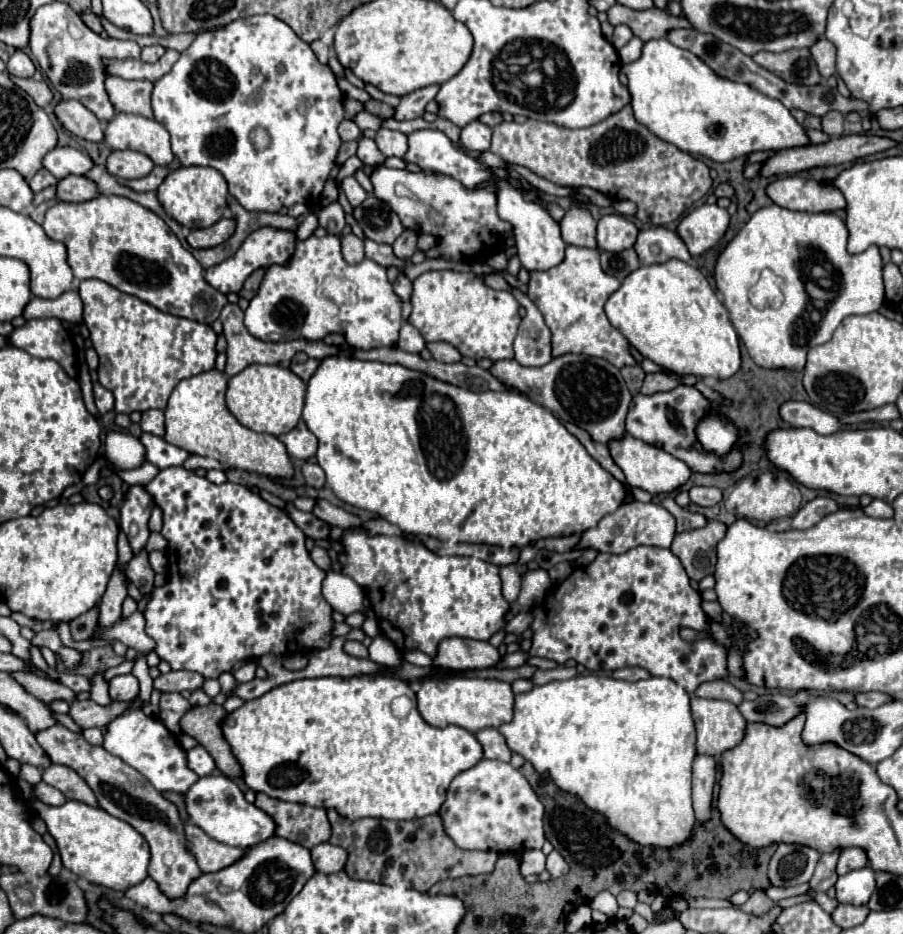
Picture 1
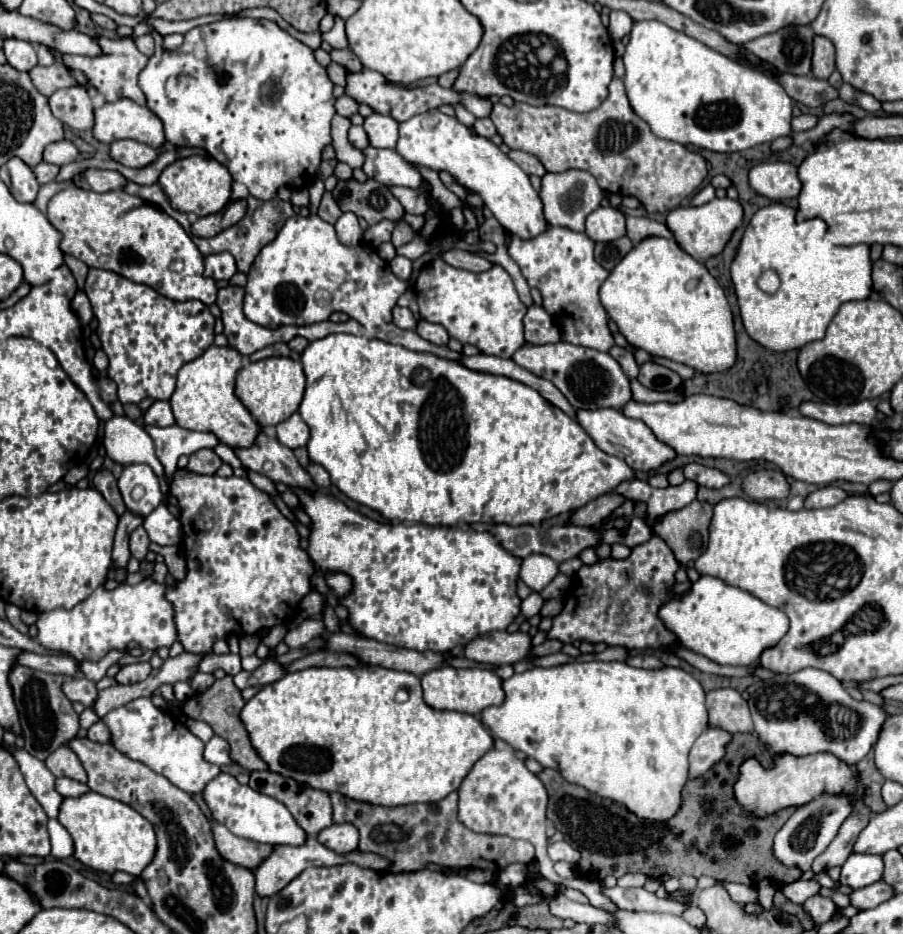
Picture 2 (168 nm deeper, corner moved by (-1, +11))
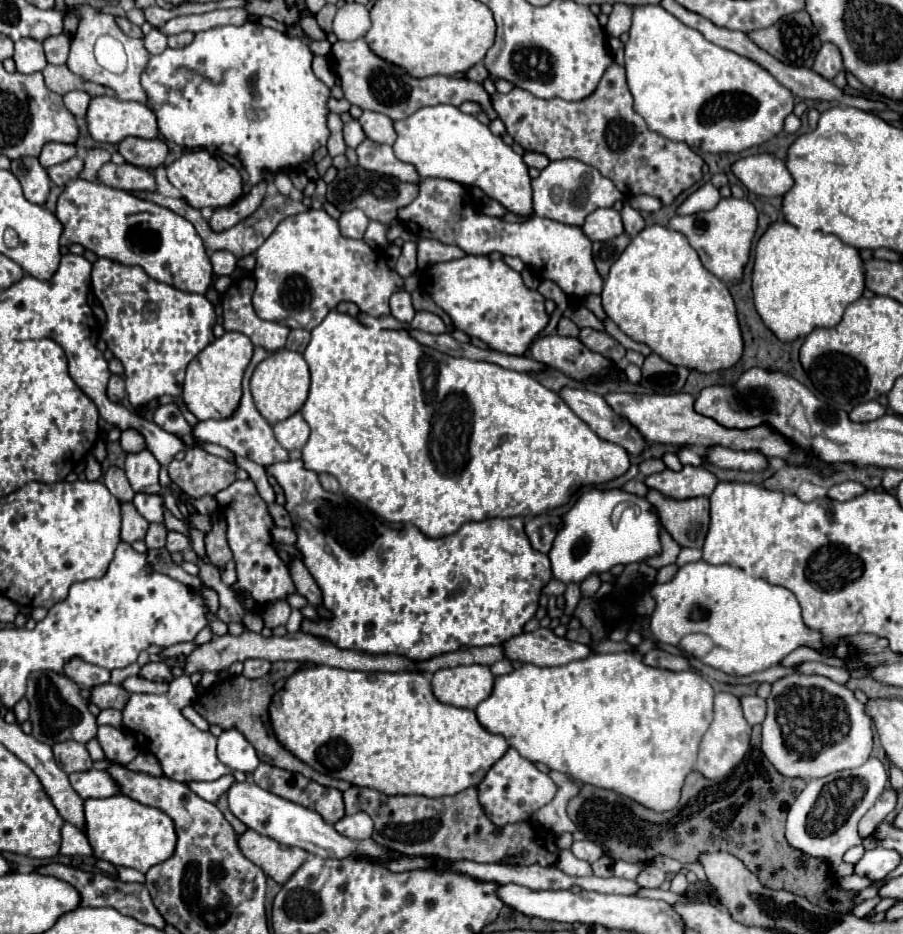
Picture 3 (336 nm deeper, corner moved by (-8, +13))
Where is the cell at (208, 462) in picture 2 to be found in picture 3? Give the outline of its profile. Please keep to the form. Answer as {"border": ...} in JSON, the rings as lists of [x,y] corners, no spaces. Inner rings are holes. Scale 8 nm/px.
{"border":[[[201,447],[187,449],[185,457],[181,461],[171,461],[167,469],[171,481],[191,497],[217,495],[237,479],[237,465],[209,455]]]}

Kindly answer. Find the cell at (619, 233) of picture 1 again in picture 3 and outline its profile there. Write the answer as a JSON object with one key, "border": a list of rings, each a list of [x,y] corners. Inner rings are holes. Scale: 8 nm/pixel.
{"border":[[[613,207],[595,209],[593,213],[589,213],[585,217],[581,231],[591,241],[609,241],[623,233],[623,221],[621,221],[621,215]]]}

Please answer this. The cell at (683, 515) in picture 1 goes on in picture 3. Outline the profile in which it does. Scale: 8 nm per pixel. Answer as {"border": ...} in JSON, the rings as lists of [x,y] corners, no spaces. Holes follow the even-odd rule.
{"border":[[[645,459],[639,463],[639,471],[647,477],[647,475],[653,475],[653,473],[659,473],[665,469],[665,463],[661,459]]]}

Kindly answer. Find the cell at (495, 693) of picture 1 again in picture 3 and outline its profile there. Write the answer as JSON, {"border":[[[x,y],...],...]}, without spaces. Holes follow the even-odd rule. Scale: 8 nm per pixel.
{"border":[[[459,665],[439,669],[431,677],[433,693],[441,703],[475,709],[491,695],[493,675],[485,665]]]}

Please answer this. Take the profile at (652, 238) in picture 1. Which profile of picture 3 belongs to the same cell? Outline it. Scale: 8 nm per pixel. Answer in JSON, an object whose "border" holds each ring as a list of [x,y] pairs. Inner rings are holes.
{"border":[[[625,199],[623,203],[625,203],[625,205],[623,205],[623,211],[621,211],[621,219],[623,219],[625,233],[629,231],[629,237],[635,237],[635,235],[645,227],[645,221],[643,221],[643,217],[639,215],[639,211],[635,211],[635,209],[627,203],[627,199]]]}

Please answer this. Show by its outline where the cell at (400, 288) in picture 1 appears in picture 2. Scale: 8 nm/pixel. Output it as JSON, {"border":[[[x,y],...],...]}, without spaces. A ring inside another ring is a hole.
{"border":[[[396,255],[392,261],[390,261],[390,269],[392,273],[402,279],[402,281],[408,281],[410,273],[412,273],[412,261],[408,257],[402,257],[402,255]]]}

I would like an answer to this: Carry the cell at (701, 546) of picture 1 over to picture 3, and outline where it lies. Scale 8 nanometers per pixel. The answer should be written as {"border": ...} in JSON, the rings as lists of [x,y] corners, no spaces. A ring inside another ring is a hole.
{"border":[[[655,489],[645,495],[647,501],[657,509],[661,525],[681,547],[703,547],[709,529],[709,499],[671,499]]]}

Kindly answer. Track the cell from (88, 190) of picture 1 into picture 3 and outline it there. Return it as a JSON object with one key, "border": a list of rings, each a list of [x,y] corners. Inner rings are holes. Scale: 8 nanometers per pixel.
{"border":[[[131,163],[103,165],[103,169],[99,171],[99,181],[109,187],[125,189],[125,191],[157,191],[153,171],[135,167]]]}

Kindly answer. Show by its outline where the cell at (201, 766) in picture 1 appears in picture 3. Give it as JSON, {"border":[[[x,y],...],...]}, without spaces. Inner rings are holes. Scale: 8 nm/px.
{"border":[[[229,729],[219,735],[217,757],[229,769],[243,773],[255,771],[255,767],[261,763],[253,745],[237,729]]]}

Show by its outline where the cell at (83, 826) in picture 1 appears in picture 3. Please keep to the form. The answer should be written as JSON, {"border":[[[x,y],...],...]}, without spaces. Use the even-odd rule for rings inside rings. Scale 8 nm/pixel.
{"border":[[[113,795],[107,799],[87,799],[85,821],[87,821],[85,835],[97,859],[105,859],[111,865],[133,867],[141,873],[147,873],[153,865],[167,861],[177,845],[173,819],[165,811],[133,801],[127,795]]]}

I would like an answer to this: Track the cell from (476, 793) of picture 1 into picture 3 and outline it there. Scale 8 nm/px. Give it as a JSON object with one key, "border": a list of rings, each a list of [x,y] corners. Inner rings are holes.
{"border":[[[509,749],[485,775],[479,785],[479,801],[485,807],[485,813],[491,817],[495,825],[527,821],[537,809],[547,805],[555,797],[555,783],[543,771],[539,771],[531,761],[523,759],[515,749]]]}

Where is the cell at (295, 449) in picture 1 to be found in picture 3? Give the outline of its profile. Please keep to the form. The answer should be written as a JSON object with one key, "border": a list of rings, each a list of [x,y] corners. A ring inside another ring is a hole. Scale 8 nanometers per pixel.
{"border":[[[295,413],[295,415],[287,417],[285,421],[275,423],[273,433],[275,433],[279,445],[285,447],[287,451],[301,449],[305,445],[305,441],[309,439],[309,425],[301,417],[301,413]]]}

